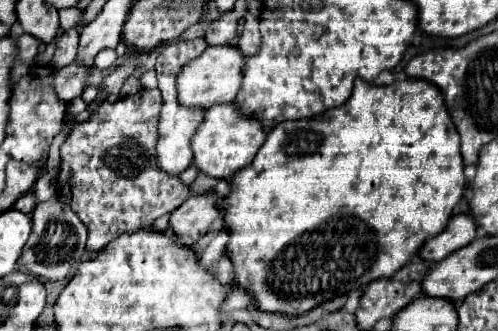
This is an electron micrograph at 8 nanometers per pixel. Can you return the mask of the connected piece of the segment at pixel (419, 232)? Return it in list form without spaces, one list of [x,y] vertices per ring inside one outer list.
[[[364,80],[354,82],[354,92],[348,98],[346,104],[338,108],[330,108],[318,116],[304,118],[304,120],[288,120],[276,124],[270,132],[262,148],[258,150],[256,158],[250,166],[242,168],[232,178],[232,192],[226,200],[226,228],[230,230],[230,242],[228,242],[228,256],[234,262],[234,284],[240,284],[242,288],[250,290],[256,298],[256,304],[260,310],[266,312],[282,312],[282,314],[302,314],[312,310],[324,300],[330,300],[338,294],[346,294],[356,288],[368,286],[372,280],[378,280],[382,276],[394,276],[404,264],[408,264],[422,248],[422,244],[428,238],[438,236],[450,216],[454,206],[462,200],[466,188],[466,176],[464,176],[464,164],[460,156],[460,136],[454,128],[454,122],[450,120],[450,110],[446,104],[442,104],[442,94],[434,84],[428,80],[396,80],[390,86],[370,86]]]

